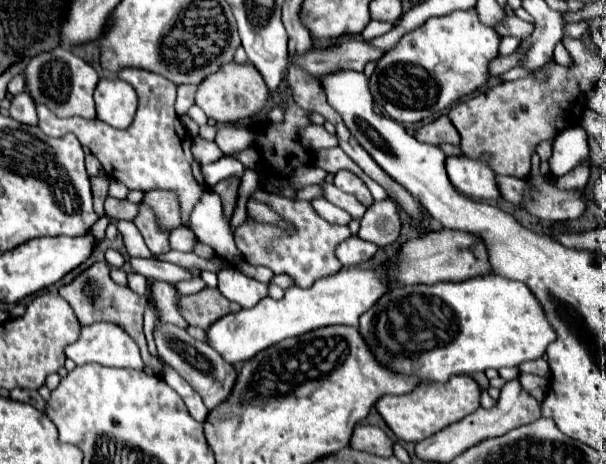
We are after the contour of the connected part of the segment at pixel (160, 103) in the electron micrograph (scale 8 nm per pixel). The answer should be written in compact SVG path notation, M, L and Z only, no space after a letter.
M124 68L118 78L134 86L138 94L138 112L134 122L126 130L112 128L102 120L84 120L84 118L58 118L54 112L48 112L44 104L38 104L38 126L50 138L60 138L68 132L76 134L82 146L86 146L100 162L104 172L110 178L116 178L128 186L128 190L172 190L178 194L182 226L190 228L190 214L200 202L208 184L204 180L202 168L190 152L190 136L174 112L176 102L176 84L164 76L156 76L140 68Z

